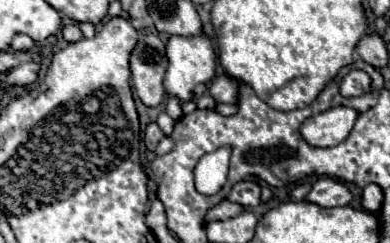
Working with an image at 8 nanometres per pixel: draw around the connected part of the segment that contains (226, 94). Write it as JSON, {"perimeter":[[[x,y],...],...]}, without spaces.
{"perimeter":[[[221,75],[221,77],[213,79],[213,83],[209,87],[209,93],[215,99],[215,103],[237,103],[239,85],[233,77]]]}

